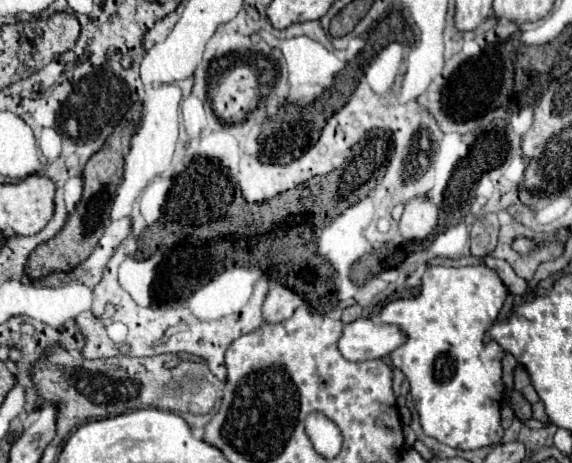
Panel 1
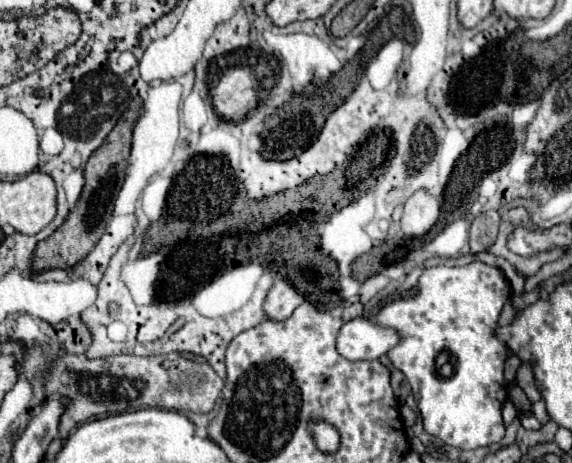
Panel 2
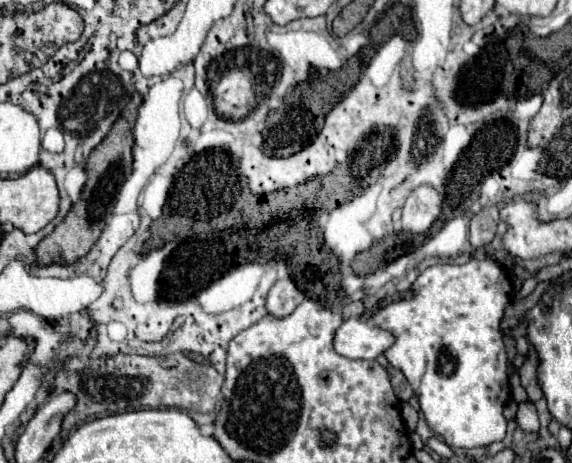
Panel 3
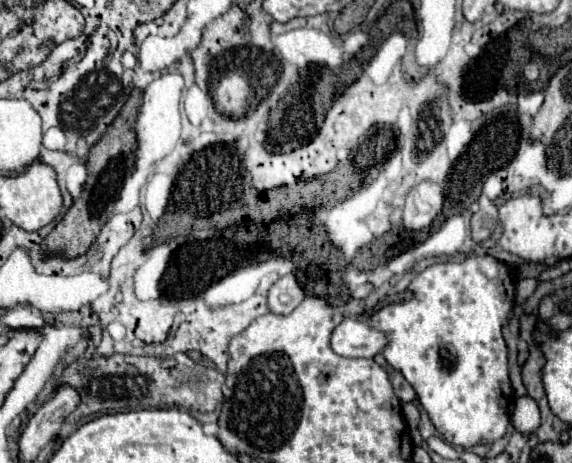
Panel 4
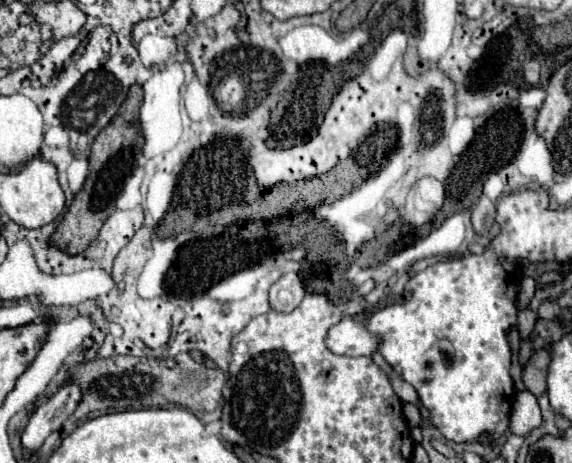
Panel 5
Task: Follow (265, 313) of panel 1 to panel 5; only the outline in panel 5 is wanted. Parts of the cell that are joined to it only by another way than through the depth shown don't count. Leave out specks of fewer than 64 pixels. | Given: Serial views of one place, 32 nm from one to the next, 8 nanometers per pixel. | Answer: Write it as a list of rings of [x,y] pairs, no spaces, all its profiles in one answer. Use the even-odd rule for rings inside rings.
[[[288,272],[270,288],[270,308],[276,312],[292,312],[302,302],[304,294],[306,290],[298,272]]]

